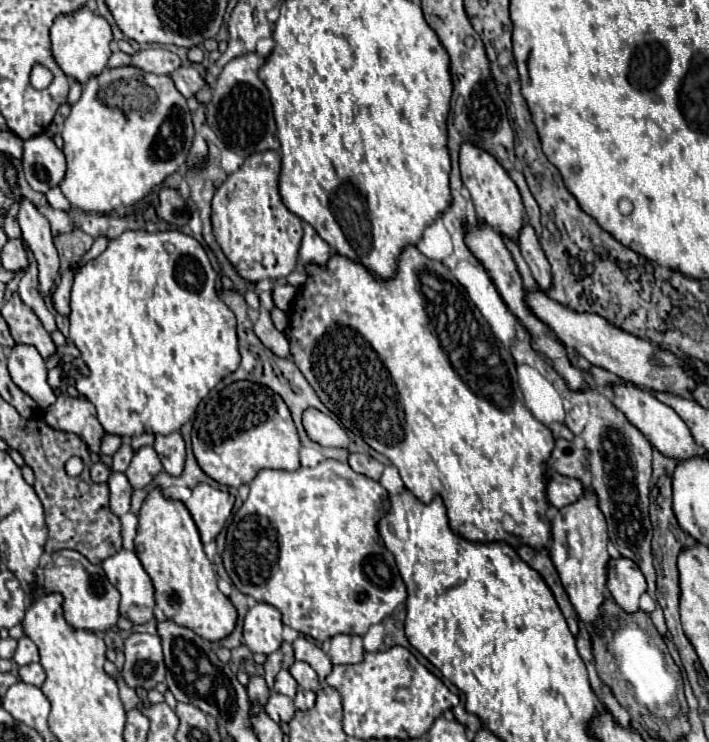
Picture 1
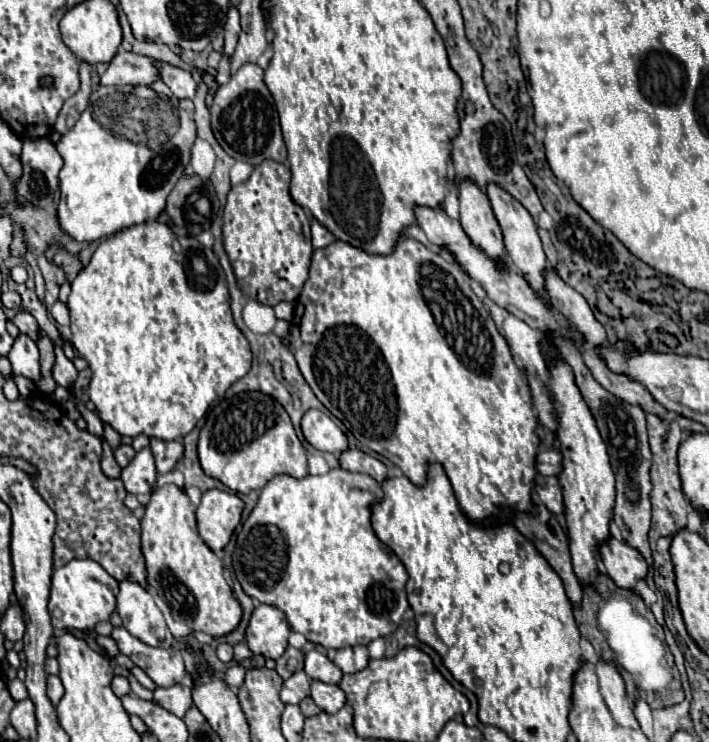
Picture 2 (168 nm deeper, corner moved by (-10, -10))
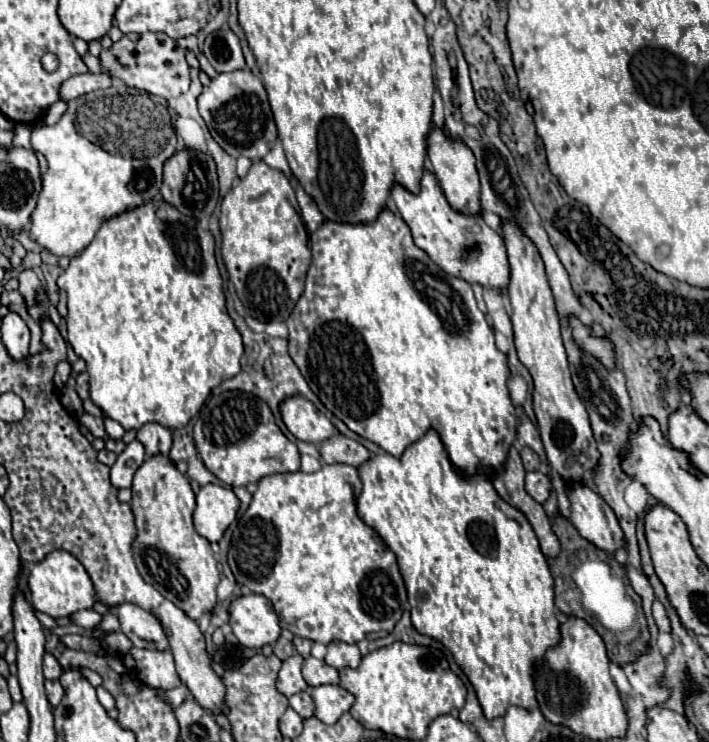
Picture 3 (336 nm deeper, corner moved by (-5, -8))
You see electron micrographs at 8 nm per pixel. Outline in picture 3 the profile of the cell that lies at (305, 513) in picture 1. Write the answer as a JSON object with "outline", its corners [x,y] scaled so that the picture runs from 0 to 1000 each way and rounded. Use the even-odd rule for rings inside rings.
{"outline":[[[458,625],[453,633],[447,633],[441,639],[430,639],[425,633],[413,636],[413,639],[382,639],[382,642],[374,642],[374,644],[365,647],[365,658],[357,666],[357,674],[354,674],[348,690],[334,704],[337,725],[329,728],[329,733],[323,739],[323,747],[320,747],[329,776],[351,798],[377,803],[385,811],[385,819],[394,830],[394,841],[402,849],[413,852],[416,857],[436,860],[436,863],[453,865],[453,868],[464,868],[470,863],[484,863],[489,868],[504,868],[506,863],[518,860],[520,854],[523,854],[523,863],[543,860],[557,846],[557,841],[563,838],[563,833],[566,833],[566,827],[574,817],[574,795],[571,795],[571,784],[568,784],[568,776],[563,771],[557,747],[546,739],[546,733],[537,728],[537,722],[504,695],[504,685],[501,685],[504,658],[509,658],[506,636],[504,636],[501,628],[492,628],[492,625]]]}

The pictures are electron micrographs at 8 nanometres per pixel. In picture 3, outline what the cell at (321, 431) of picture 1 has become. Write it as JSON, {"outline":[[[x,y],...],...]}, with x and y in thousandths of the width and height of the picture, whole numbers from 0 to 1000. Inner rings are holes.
{"outline":[[[408,534],[402,544],[396,544],[396,561],[405,574],[405,580],[419,590],[439,598],[453,598],[456,593],[467,590],[472,577],[461,566],[458,558],[453,558],[441,542],[430,539],[427,534]]]}

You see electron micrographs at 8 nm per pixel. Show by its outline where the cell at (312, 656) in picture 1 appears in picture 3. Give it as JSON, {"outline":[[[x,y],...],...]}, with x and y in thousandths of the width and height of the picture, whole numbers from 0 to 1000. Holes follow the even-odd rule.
{"outline":[[[441,884],[430,887],[427,895],[427,914],[436,925],[456,925],[456,922],[478,922],[478,908],[472,900],[461,898],[456,889]]]}

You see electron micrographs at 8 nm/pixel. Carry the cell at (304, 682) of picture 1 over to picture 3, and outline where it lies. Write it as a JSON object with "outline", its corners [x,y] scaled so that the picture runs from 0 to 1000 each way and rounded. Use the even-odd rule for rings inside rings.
{"outline":[[[447,925],[439,938],[444,943],[444,965],[458,976],[472,976],[501,943],[501,938],[481,925]]]}

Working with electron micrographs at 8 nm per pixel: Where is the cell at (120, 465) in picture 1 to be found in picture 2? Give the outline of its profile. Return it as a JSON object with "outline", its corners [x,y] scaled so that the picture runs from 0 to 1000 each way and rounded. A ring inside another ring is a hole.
{"outline":[[[175,598],[161,609],[161,617],[164,617],[164,623],[166,623],[172,631],[178,631],[178,628],[186,623],[189,615],[192,615],[189,604],[186,604],[186,601],[175,601]]]}

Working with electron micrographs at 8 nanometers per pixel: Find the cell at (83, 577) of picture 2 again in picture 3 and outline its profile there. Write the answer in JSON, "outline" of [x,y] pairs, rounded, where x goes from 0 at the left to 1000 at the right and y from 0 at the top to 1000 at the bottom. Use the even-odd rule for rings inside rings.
{"outline":[[[78,741],[63,755],[47,760],[41,771],[41,809],[49,822],[69,827],[72,833],[97,830],[109,822],[120,822],[131,817],[131,784],[120,771],[117,760],[92,741]]]}

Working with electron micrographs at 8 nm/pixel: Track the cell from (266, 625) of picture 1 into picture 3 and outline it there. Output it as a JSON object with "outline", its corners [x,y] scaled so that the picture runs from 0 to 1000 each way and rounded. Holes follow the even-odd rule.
{"outline":[[[343,801],[323,814],[323,844],[331,860],[348,873],[388,868],[396,844],[379,806],[368,801]]]}

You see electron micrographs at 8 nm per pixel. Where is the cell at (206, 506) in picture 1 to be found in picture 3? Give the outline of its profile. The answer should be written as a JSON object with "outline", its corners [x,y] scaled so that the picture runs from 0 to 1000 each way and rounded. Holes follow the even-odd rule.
{"outline":[[[292,652],[278,663],[278,685],[272,690],[275,714],[295,730],[309,730],[320,709],[331,701],[337,671],[326,658]]]}

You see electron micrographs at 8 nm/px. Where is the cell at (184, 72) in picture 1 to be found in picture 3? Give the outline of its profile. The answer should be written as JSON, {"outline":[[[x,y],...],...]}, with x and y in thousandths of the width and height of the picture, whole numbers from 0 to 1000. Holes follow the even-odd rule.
{"outline":[[[227,43],[176,46],[168,57],[159,57],[157,65],[142,67],[140,84],[145,97],[157,105],[216,129],[244,132],[267,121],[267,86],[261,81],[261,65]]]}

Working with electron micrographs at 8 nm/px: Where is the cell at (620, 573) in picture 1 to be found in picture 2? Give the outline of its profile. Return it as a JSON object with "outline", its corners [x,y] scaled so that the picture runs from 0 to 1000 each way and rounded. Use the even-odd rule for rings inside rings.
{"outline":[[[860,725],[852,736],[846,736],[846,755],[855,774],[866,782],[872,792],[889,795],[897,803],[903,801],[900,784],[908,782],[914,774],[914,760],[903,749],[903,744],[883,736],[880,730]]]}

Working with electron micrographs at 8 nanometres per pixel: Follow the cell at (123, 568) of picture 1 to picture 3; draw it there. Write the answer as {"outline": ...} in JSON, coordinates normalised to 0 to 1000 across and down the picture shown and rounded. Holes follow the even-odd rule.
{"outline":[[[171,814],[165,819],[165,833],[171,838],[171,852],[193,873],[210,876],[238,876],[238,863],[227,846],[227,838],[193,814]]]}

